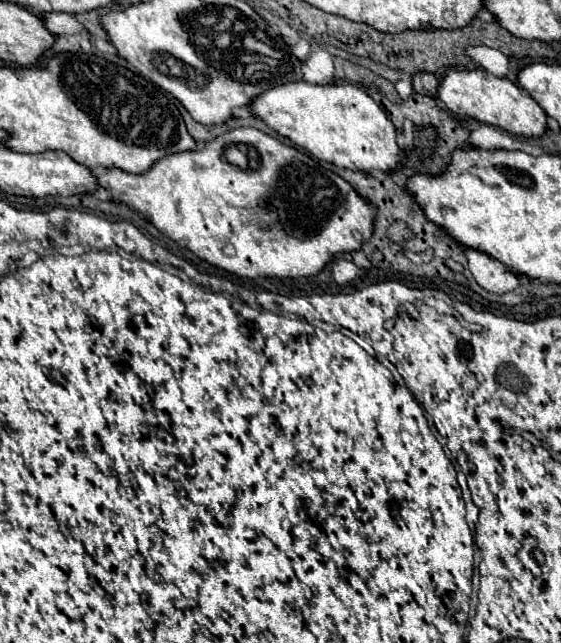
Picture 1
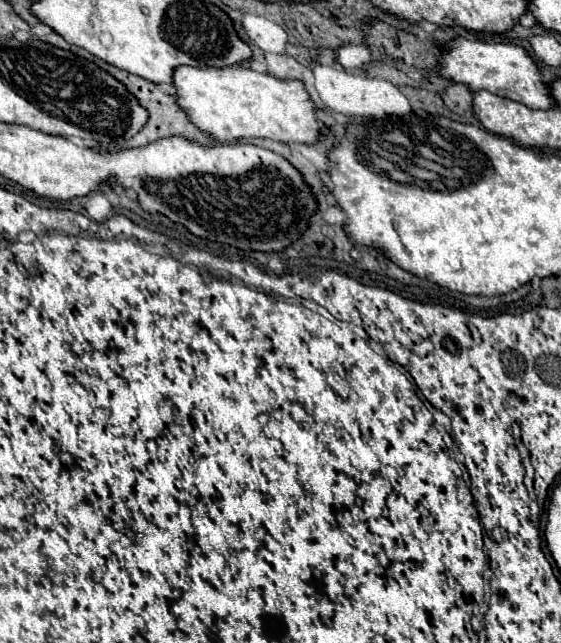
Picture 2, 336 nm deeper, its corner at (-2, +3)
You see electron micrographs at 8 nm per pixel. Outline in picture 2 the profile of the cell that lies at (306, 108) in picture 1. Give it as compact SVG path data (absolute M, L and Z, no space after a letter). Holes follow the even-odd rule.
M177 66L173 70L173 98L189 122L219 142L239 138L269 138L277 142L313 144L327 126L315 118L315 104L297 80L279 80L243 66Z

